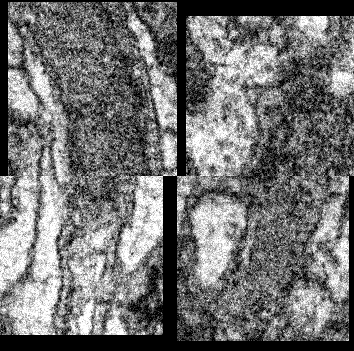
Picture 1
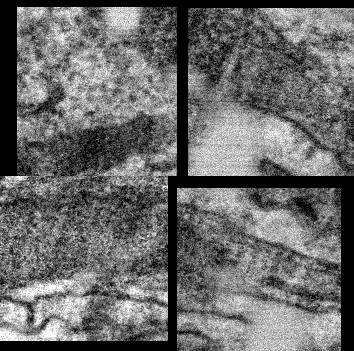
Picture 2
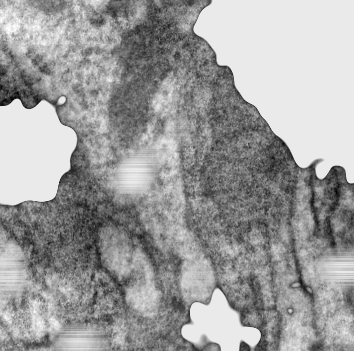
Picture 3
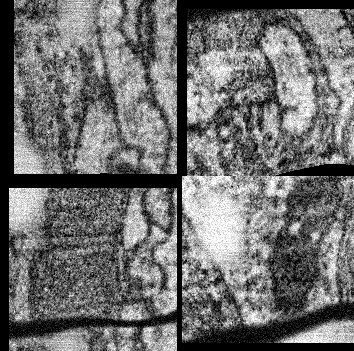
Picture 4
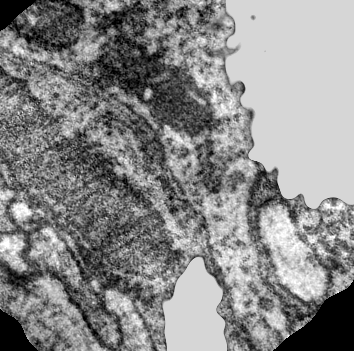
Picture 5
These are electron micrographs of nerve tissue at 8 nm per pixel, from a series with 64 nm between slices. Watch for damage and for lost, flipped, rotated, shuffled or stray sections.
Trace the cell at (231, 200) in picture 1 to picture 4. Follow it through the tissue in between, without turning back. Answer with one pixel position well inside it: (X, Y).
(296, 84)

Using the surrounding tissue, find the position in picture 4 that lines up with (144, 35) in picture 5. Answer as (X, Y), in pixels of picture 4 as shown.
(278, 195)

